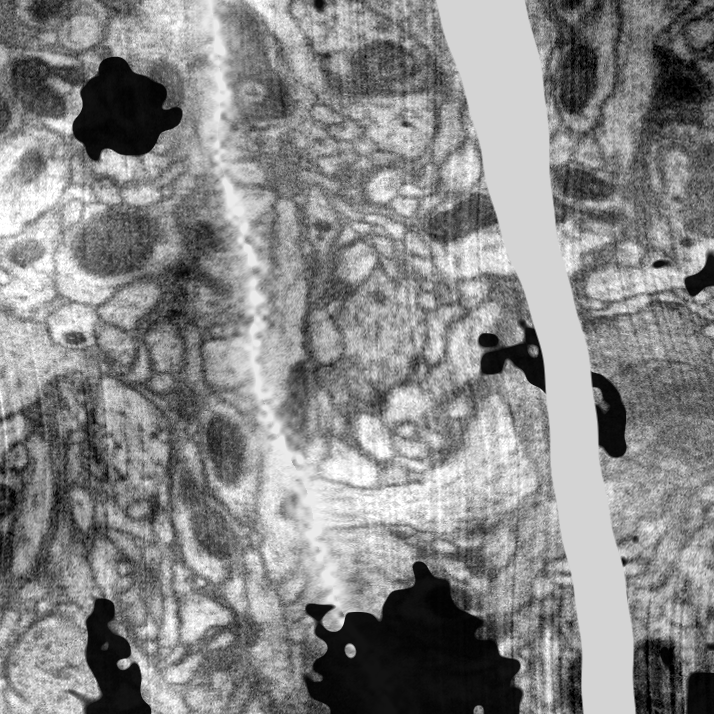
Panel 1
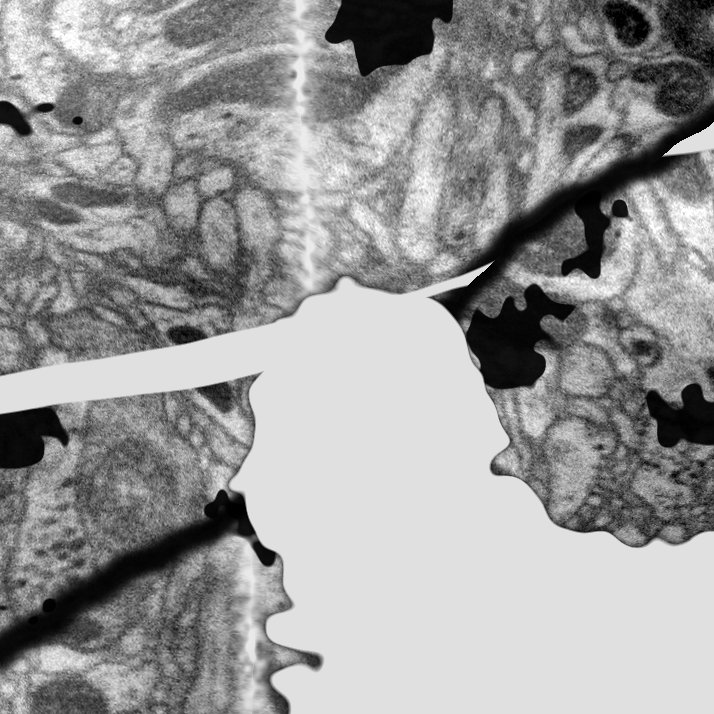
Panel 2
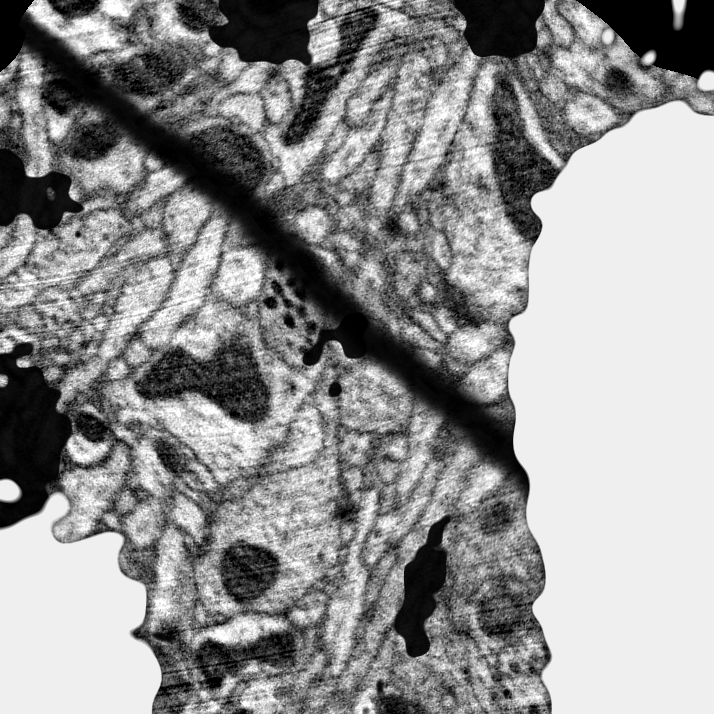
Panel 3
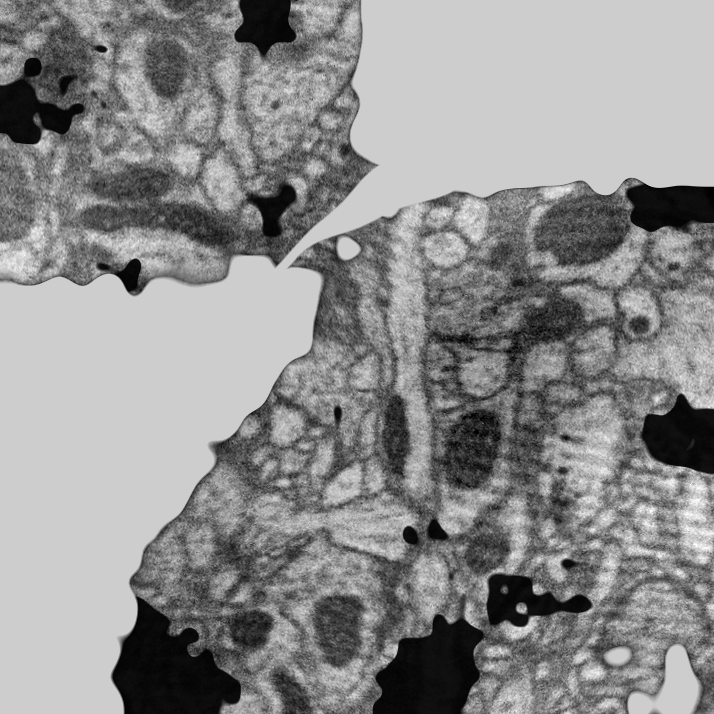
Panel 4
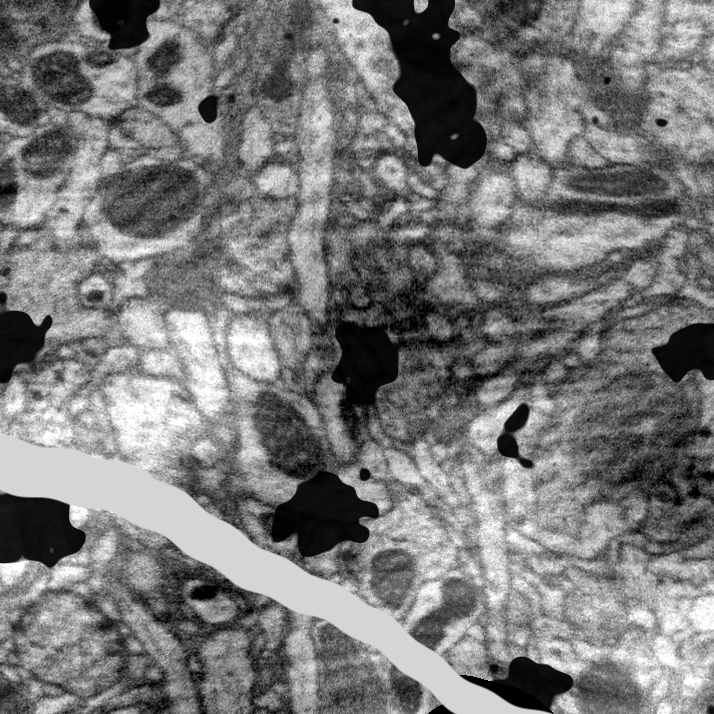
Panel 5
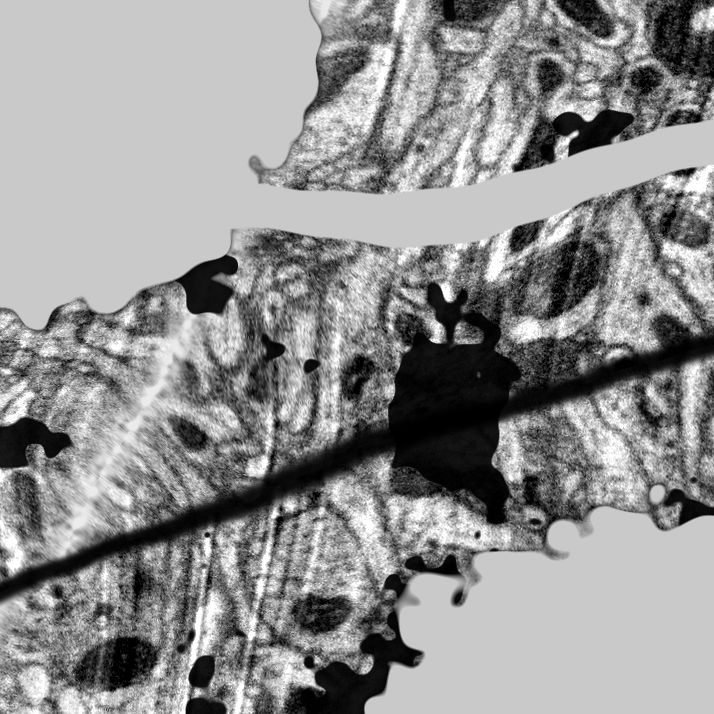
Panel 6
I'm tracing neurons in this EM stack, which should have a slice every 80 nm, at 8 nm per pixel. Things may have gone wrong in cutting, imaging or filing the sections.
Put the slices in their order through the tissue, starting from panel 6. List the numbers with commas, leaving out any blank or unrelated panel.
6, 3, 2, 5, 4, 1

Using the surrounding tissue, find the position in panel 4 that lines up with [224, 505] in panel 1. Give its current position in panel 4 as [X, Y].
[478, 504]

